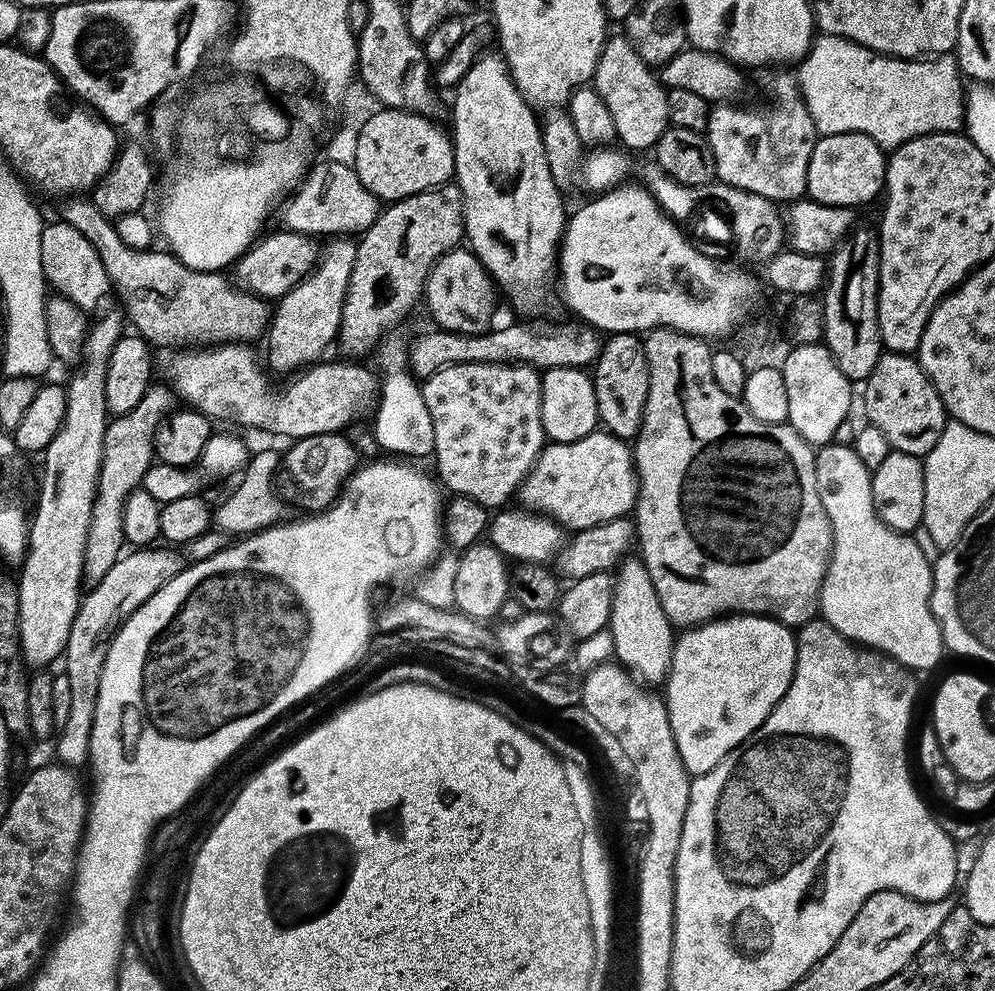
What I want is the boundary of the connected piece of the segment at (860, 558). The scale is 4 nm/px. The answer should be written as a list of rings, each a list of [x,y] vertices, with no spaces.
[[[831,443],[819,447],[814,478],[818,498],[822,498],[832,527],[832,556],[820,587],[819,615],[847,640],[882,652],[909,670],[919,673],[934,667],[946,649],[940,623],[932,612],[933,565],[918,550],[911,535],[895,532],[882,523],[872,501],[872,472],[862,464],[851,445]]]

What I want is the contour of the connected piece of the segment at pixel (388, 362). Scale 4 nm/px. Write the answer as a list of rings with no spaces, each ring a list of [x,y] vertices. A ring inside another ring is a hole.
[[[385,339],[378,348],[380,368],[384,371],[384,380],[382,376],[378,384],[380,409],[376,412],[376,424],[380,429],[376,432],[376,440],[388,451],[385,452],[388,454],[399,454],[404,458],[429,455],[432,452],[431,435],[404,436],[404,428],[416,428],[419,426],[420,420],[422,424],[422,401],[417,381],[411,371],[406,369],[406,344],[400,340],[392,339]],[[396,452],[401,452],[401,454]]]

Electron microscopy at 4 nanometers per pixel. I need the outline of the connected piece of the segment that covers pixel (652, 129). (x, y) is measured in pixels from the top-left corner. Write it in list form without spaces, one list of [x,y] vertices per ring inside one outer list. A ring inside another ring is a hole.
[[[612,34],[605,39],[604,49],[598,58],[594,86],[598,94],[602,94],[602,102],[606,102],[610,115],[614,117],[617,141],[621,145],[624,143],[625,149],[651,149],[660,135],[669,128],[667,91],[660,83],[657,73],[646,62],[642,62],[642,58],[638,58],[638,50],[630,46],[627,36]]]

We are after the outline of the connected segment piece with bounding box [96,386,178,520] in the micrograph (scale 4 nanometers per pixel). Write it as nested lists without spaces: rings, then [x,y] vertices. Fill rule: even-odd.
[[[149,387],[142,402],[138,402],[138,406],[134,406],[134,410],[130,410],[130,414],[122,414],[109,419],[108,429],[104,431],[100,481],[96,487],[96,493],[100,495],[100,516],[104,516],[104,520],[116,520],[116,516],[124,516],[126,498],[143,485],[144,475],[154,464],[156,429],[160,427],[165,417],[177,407],[178,400],[171,387],[156,387]],[[104,504],[112,504],[112,516],[108,516],[108,512],[104,512]]]

